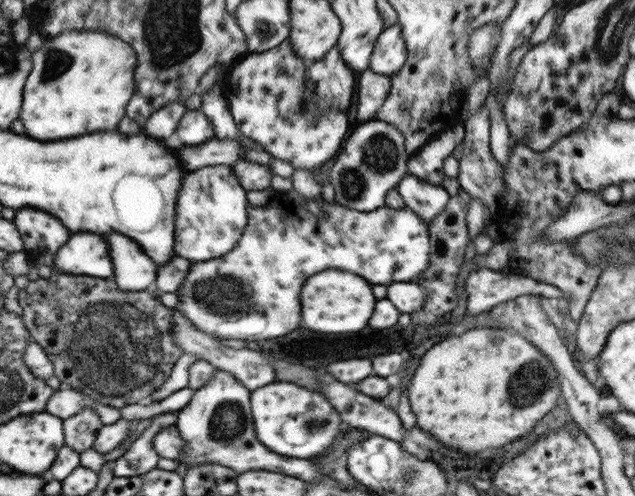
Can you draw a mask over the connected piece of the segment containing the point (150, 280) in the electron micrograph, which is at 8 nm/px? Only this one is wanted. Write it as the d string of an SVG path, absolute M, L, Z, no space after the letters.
M113 232L105 234L116 266L115 280L125 291L141 292L154 288L160 274L157 262L132 237Z

